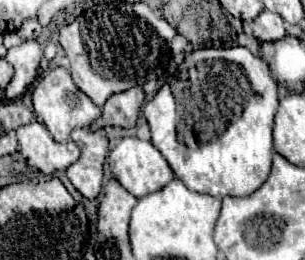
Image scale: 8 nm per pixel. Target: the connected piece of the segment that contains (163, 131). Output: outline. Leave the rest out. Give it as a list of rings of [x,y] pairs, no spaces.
[[[203,48],[197,52],[191,52],[185,58],[189,64],[195,64],[199,72],[201,84],[211,84],[211,106],[215,108],[215,140],[211,144],[199,144],[197,150],[187,148],[183,142],[177,140],[177,110],[175,110],[175,98],[171,94],[169,84],[163,84],[161,90],[155,94],[153,100],[145,104],[145,118],[151,126],[151,142],[153,146],[165,156],[169,166],[173,168],[175,176],[195,192],[211,194],[211,196],[249,196],[267,180],[271,170],[271,156],[273,156],[273,116],[277,112],[279,100],[277,100],[277,82],[273,80],[269,66],[265,60],[253,56],[247,48]]]

